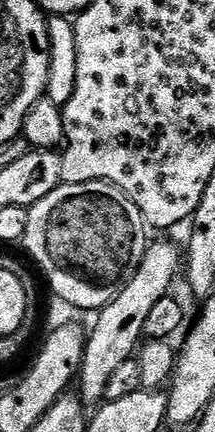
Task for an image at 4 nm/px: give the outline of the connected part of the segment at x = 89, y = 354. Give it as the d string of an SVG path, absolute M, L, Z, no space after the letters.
M153 240L148 246L146 255L138 267L138 271L95 314L96 322L92 325L92 333L87 334L84 342L84 358L78 374L78 396L85 406L96 407L106 398L106 387L110 387L110 379L122 367L122 363L133 360L145 340L144 328L150 310L158 303L158 299L169 296L172 280L176 272L182 269L182 253L168 241Z

